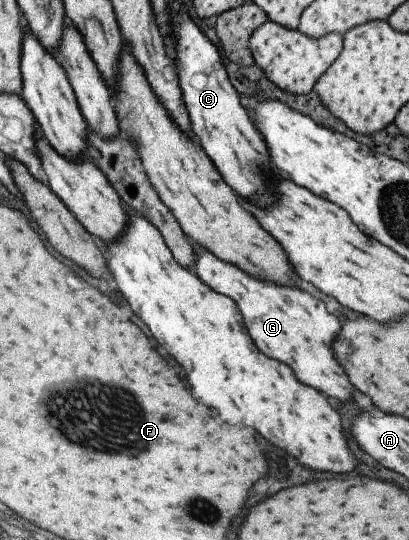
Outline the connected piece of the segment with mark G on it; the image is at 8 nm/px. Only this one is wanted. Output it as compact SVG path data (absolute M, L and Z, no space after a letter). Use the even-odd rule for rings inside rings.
M194 245L194 253L196 258L192 272L195 270L196 277L213 292L225 294L235 300L243 316L245 328L259 352L287 364L301 384L317 388L329 398L345 402L353 396L353 388L347 382L343 368L335 364L331 352L331 342L339 334L339 320L327 314L323 302L301 290L261 282L235 265L215 258L209 251L197 245Z

